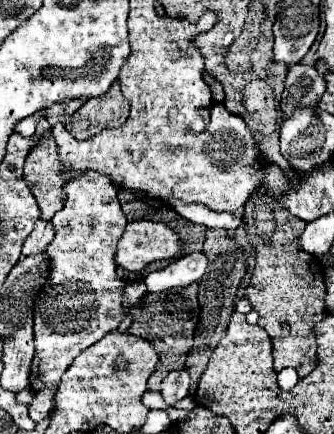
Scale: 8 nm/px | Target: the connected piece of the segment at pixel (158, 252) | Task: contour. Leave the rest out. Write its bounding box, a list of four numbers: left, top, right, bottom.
[116,220,180,270]

